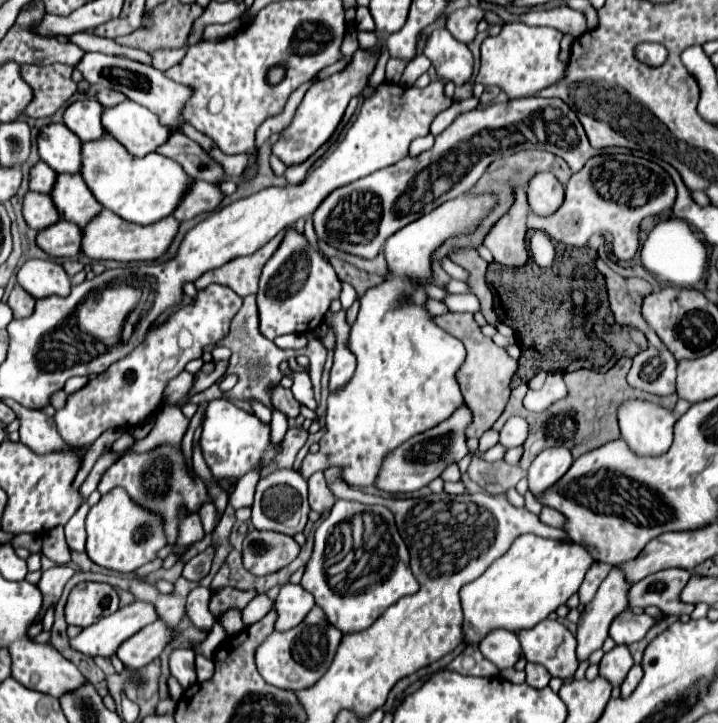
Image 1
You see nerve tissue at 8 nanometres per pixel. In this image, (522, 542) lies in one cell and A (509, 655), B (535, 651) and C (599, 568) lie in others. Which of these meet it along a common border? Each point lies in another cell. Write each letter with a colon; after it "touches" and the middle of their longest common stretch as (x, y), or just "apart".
A: touches (483, 638)
B: touches (532, 626)
C: touches (584, 576)

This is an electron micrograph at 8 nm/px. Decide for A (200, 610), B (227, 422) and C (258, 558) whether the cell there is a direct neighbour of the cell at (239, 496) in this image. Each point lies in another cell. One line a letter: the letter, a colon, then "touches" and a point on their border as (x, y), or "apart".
A: apart
B: touches (248, 472)
C: apart

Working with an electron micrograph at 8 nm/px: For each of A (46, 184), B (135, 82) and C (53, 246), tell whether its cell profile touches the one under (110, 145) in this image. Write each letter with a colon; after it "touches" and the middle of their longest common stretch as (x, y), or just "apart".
A: apart
B: apart
C: apart

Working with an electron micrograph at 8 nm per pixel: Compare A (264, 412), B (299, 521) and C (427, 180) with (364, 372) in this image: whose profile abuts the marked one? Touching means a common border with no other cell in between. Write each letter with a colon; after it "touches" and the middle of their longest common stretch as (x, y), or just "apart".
A: apart
B: touches (302, 476)
C: touches (421, 216)

